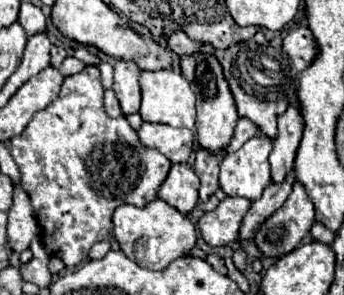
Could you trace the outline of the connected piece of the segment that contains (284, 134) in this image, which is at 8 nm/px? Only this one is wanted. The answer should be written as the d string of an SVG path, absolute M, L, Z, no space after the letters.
M289 105L289 109L279 117L279 135L273 141L273 151L269 155L271 183L285 181L285 175L293 169L301 135L303 135L301 111L297 105Z

